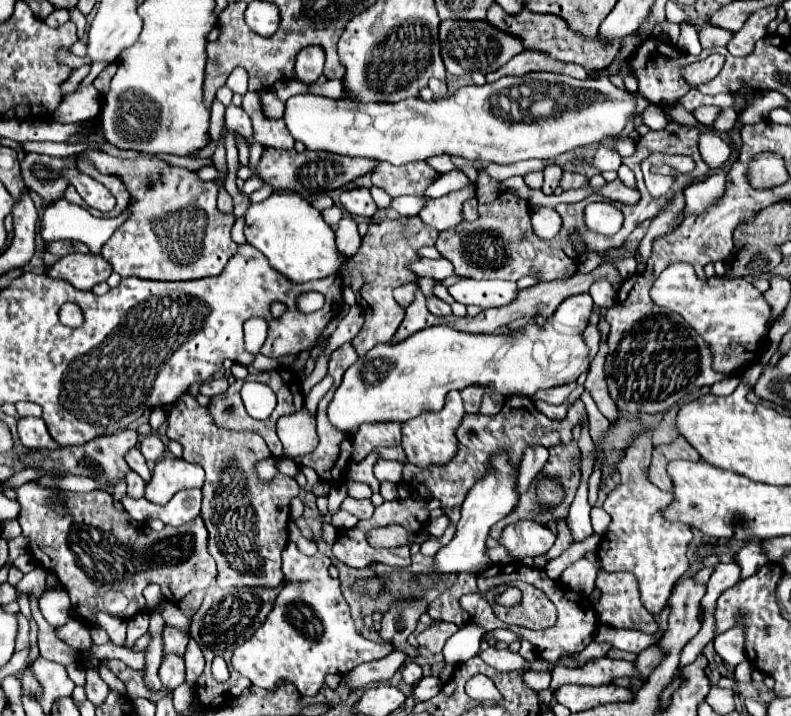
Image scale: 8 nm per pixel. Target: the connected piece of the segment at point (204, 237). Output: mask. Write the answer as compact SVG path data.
M90 150L74 158L88 158L100 172L118 176L130 194L128 220L102 248L104 260L110 262L114 272L122 278L198 280L218 276L226 262L236 254L238 248L230 238L234 216L224 216L216 208L220 188L216 182L204 182L196 172L170 166L156 156L114 158L100 150Z

